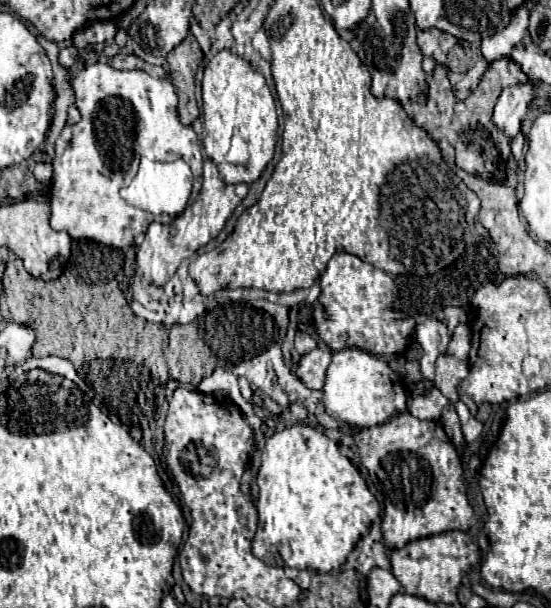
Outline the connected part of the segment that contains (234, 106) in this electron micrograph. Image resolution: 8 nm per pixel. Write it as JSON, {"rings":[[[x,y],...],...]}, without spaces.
{"rings":[[[221,50],[209,60],[201,86],[207,130],[203,140],[205,154],[217,164],[223,182],[255,182],[273,158],[277,144],[277,112],[271,88],[249,60],[231,50]]]}

